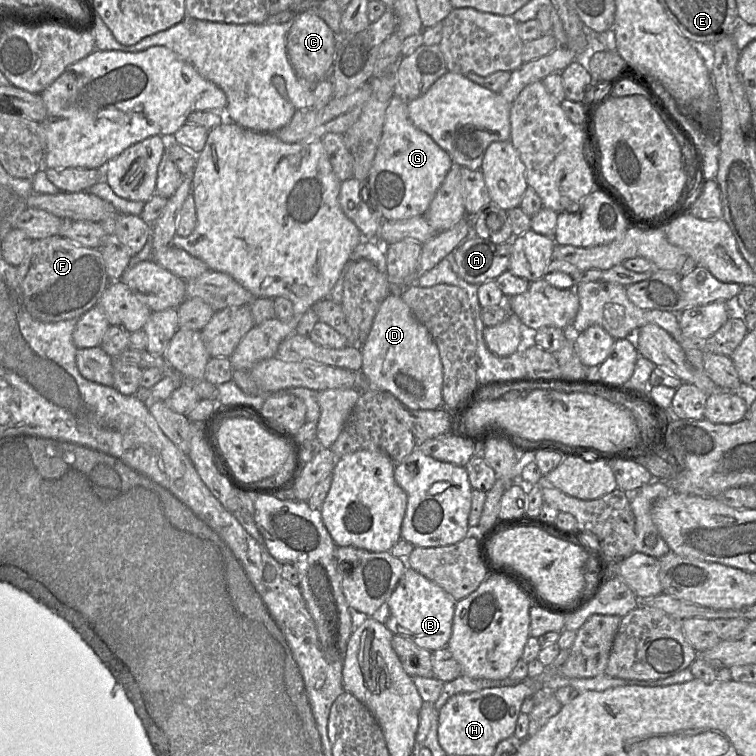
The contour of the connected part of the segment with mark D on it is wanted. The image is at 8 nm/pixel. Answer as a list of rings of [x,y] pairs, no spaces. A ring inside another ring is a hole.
[[[392,288],[380,305],[365,342],[361,345],[360,372],[370,389],[388,392],[413,410],[435,410],[443,407],[443,367],[437,345],[427,328],[413,315],[402,300],[400,291]]]

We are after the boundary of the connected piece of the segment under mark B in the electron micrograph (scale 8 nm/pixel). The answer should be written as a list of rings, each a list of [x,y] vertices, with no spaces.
[[[408,567],[386,603],[384,622],[394,635],[403,636],[418,647],[435,651],[448,645],[456,602],[442,587]]]

